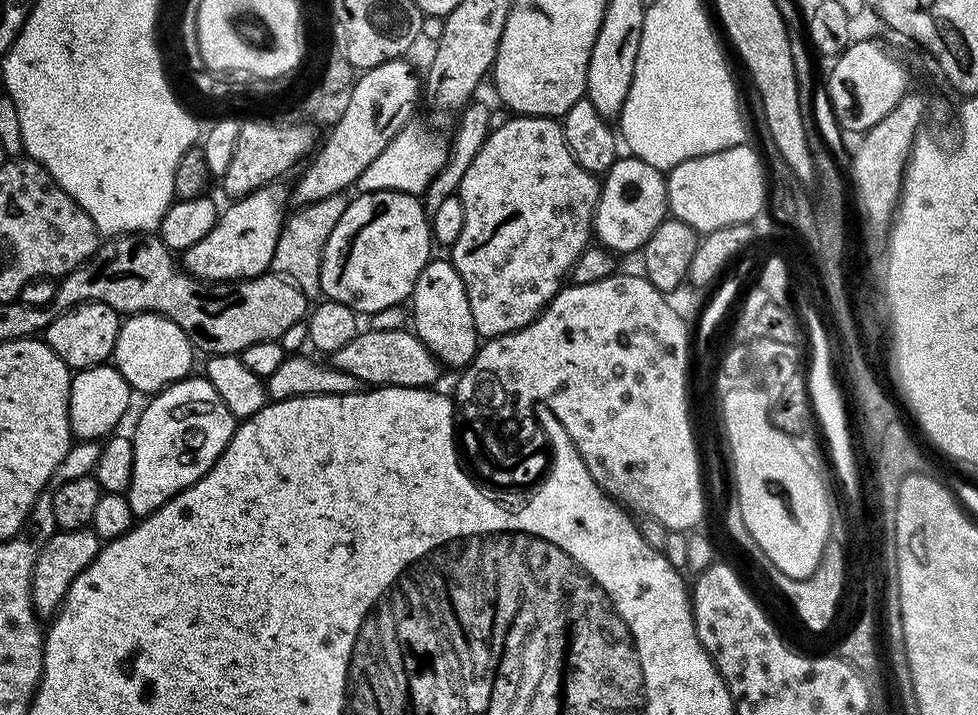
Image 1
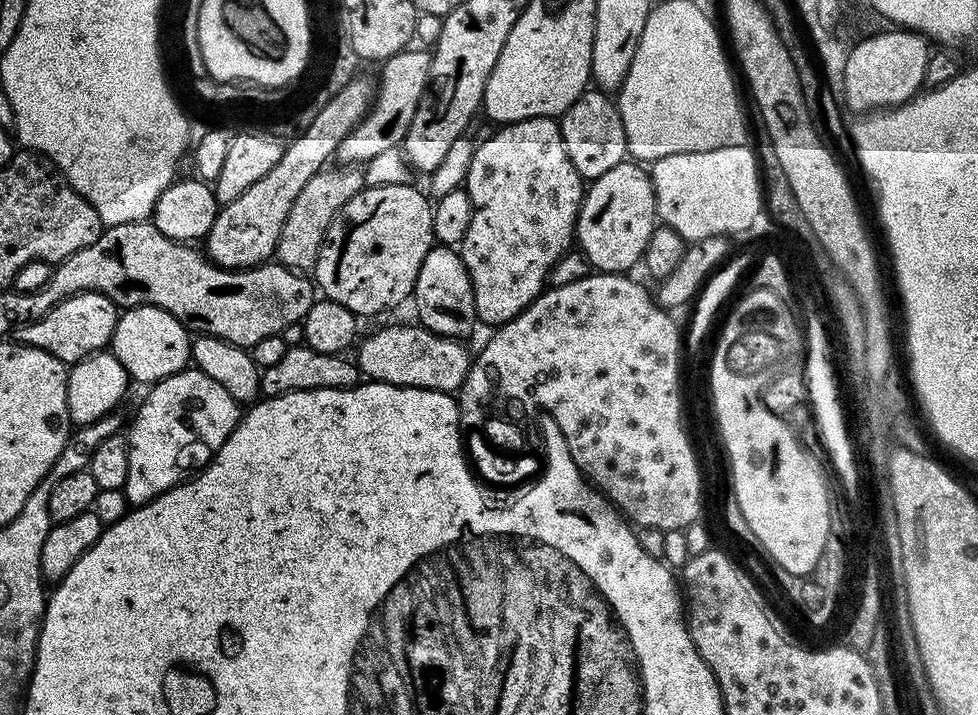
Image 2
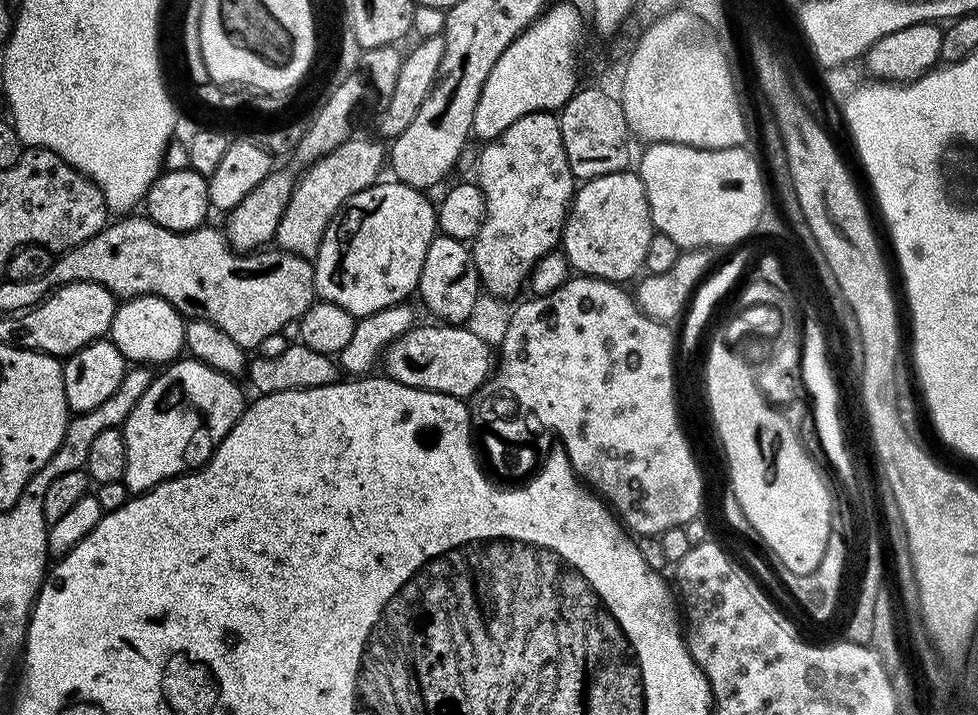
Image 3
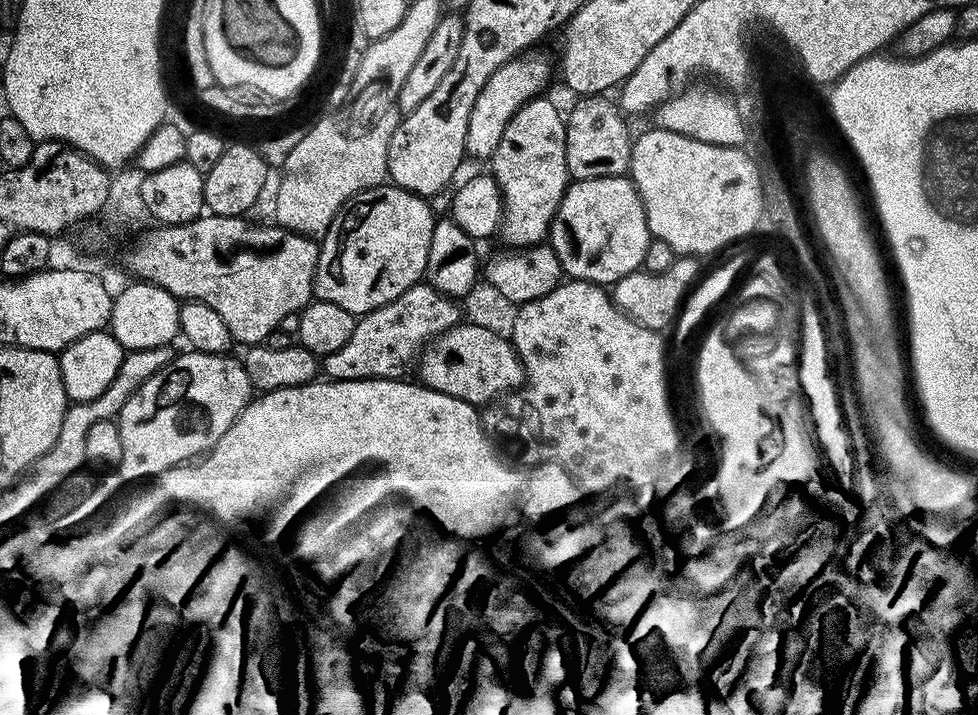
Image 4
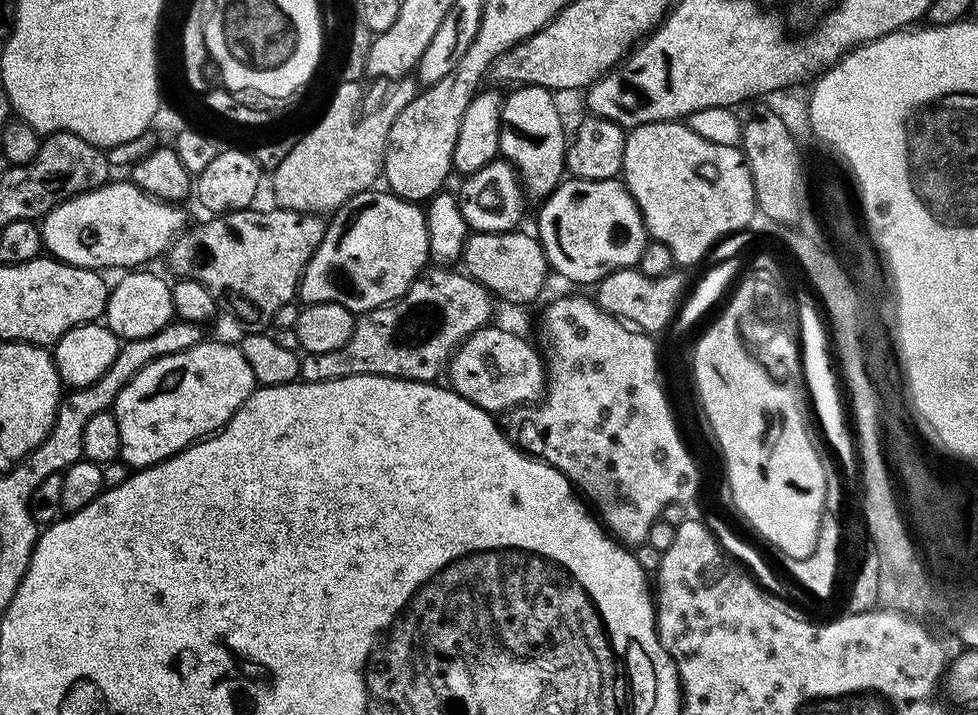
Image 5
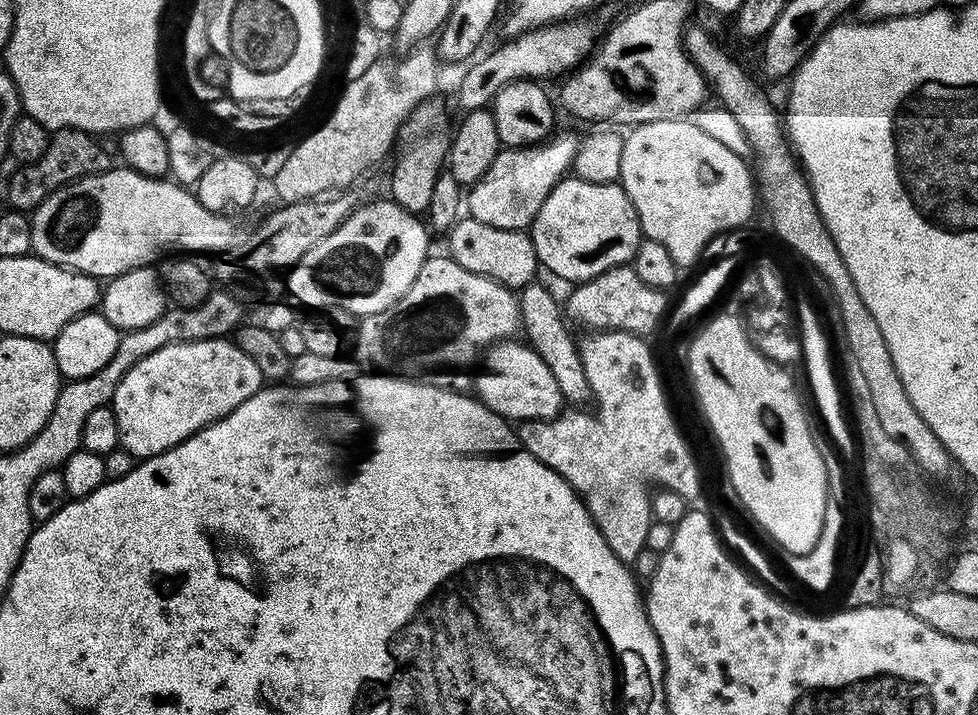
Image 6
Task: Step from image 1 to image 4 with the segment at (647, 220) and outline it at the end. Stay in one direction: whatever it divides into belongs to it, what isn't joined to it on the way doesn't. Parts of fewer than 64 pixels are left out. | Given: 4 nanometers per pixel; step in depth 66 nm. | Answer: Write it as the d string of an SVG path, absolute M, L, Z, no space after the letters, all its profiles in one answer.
M627 175L590 178L569 183L562 202L552 219L550 243L558 254L561 269L573 280L588 280L591 284L611 286L626 274L641 271L646 258L646 246L653 239L646 222L646 210L636 185Z

